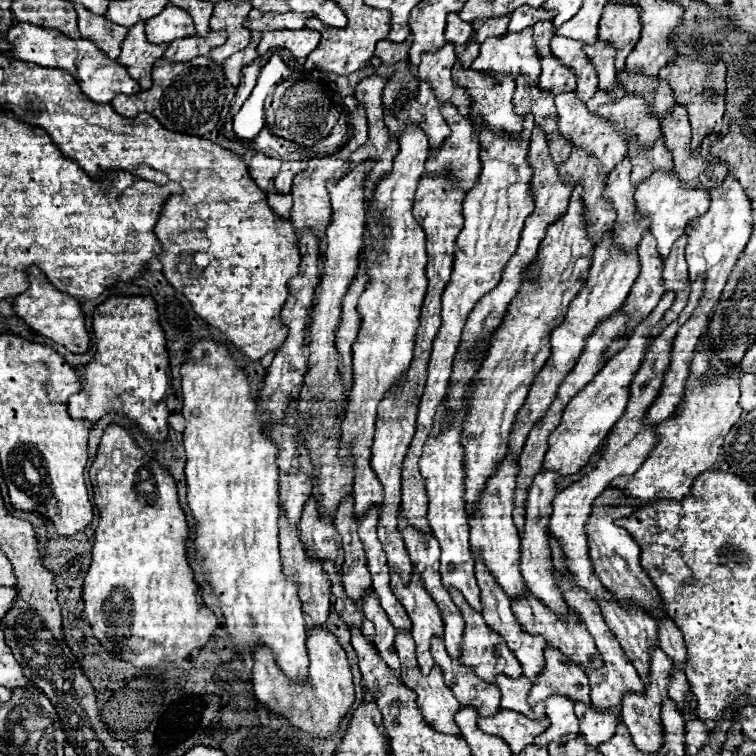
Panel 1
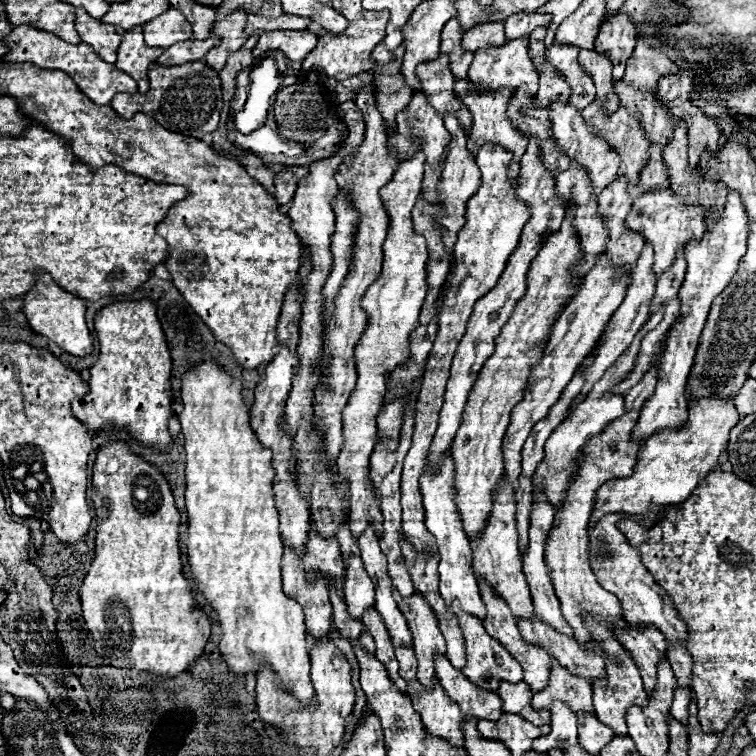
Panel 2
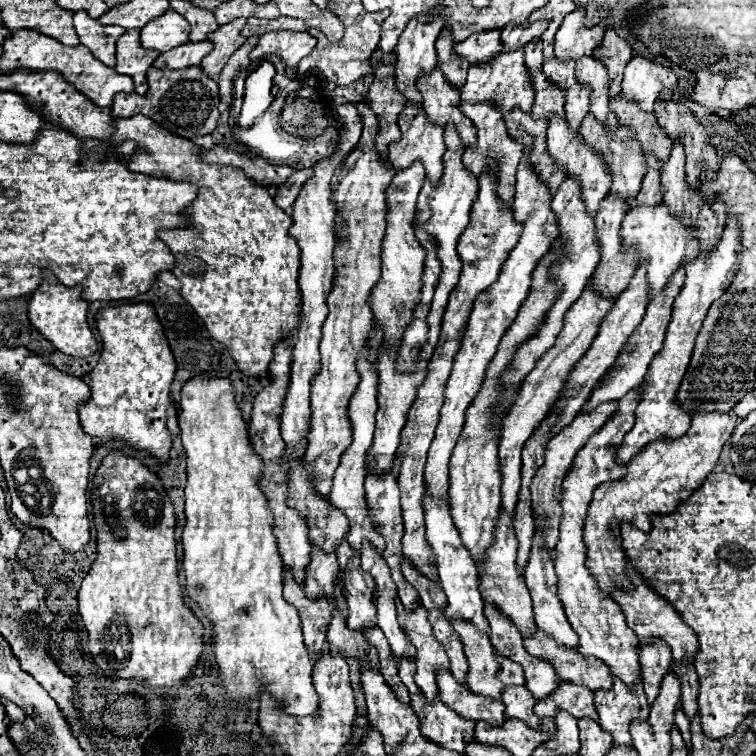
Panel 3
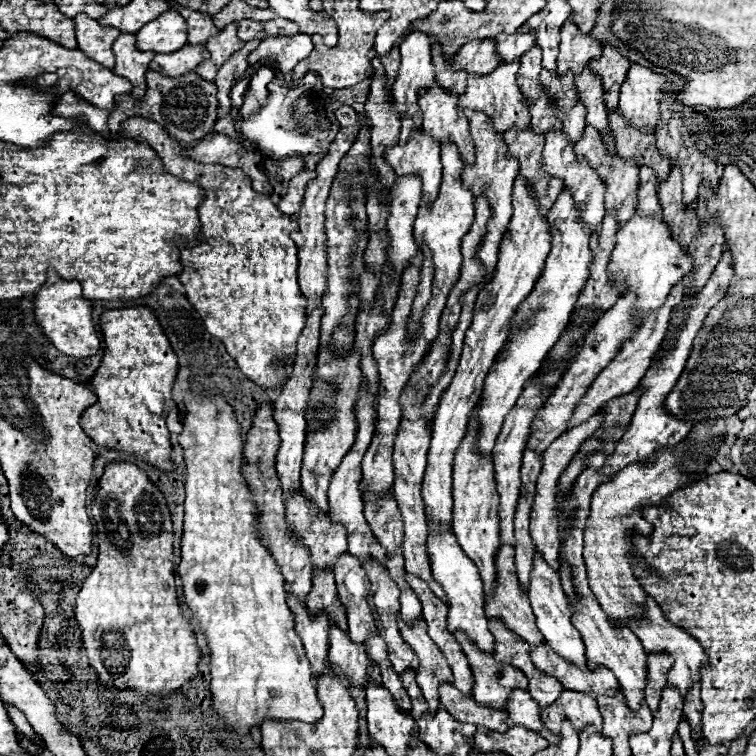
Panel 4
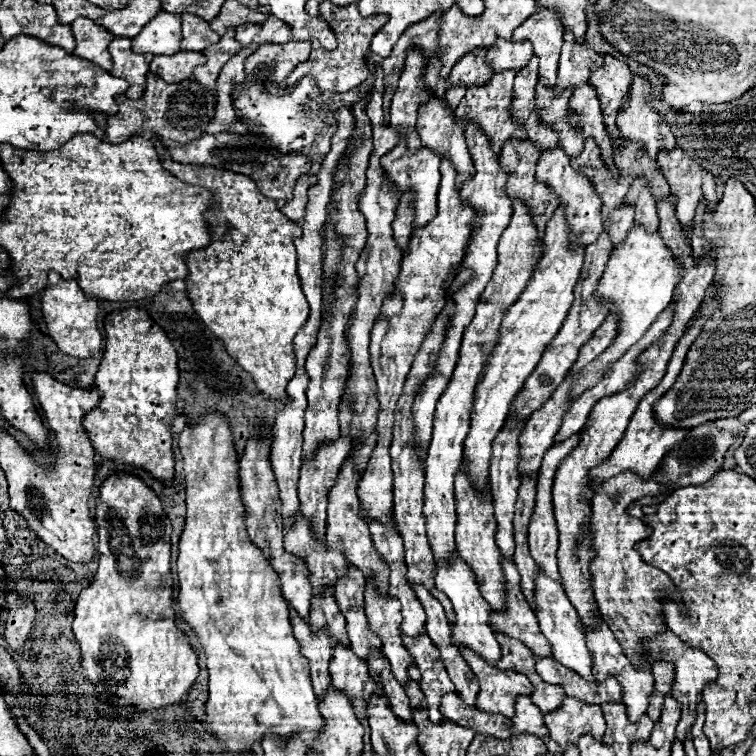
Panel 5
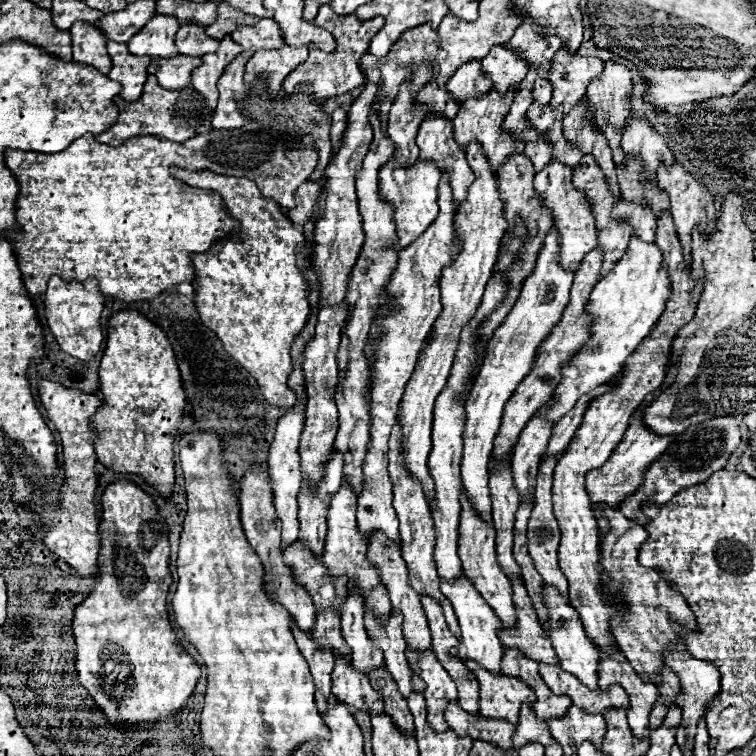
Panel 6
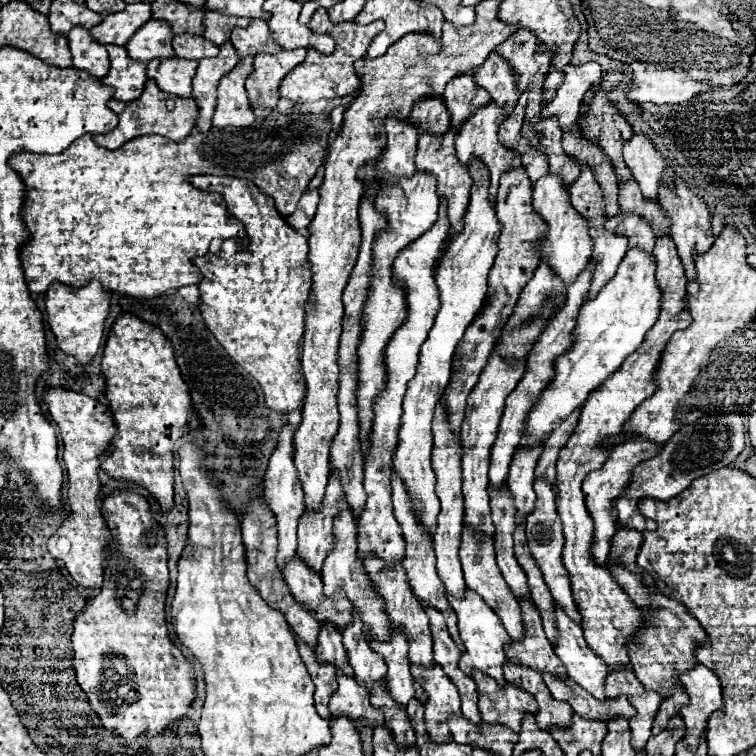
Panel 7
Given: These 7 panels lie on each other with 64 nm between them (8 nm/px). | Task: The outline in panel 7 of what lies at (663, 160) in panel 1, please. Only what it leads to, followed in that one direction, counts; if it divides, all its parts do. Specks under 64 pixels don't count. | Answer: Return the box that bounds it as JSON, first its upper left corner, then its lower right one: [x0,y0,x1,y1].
[606,214,656,250]

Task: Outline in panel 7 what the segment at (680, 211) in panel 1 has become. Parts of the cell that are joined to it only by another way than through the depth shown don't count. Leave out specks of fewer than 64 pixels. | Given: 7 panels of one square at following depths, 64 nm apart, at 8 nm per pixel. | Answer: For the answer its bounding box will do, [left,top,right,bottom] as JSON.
[524,246,662,444]

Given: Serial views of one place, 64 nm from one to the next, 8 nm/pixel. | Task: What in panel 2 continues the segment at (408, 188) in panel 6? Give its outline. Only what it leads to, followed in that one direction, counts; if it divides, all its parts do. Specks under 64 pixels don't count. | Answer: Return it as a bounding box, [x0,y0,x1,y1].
[388,92,450,166]

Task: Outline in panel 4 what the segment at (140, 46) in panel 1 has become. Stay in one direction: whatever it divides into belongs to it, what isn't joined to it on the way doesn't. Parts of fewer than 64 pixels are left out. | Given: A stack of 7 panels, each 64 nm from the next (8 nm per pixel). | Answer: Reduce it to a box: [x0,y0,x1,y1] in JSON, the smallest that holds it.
[112,34,154,98]

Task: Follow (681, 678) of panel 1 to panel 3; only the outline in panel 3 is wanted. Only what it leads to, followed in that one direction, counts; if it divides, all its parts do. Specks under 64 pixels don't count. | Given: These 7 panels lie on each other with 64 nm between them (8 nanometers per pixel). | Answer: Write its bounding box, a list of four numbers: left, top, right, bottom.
[674,702,690,750]

